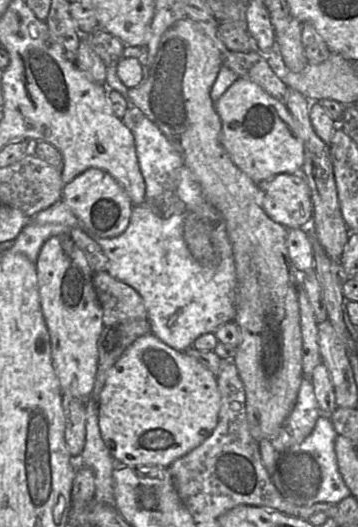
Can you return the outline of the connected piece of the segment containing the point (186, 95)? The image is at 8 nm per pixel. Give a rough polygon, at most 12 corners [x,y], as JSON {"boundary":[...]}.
{"boundary":[[191,19],[127,98],[222,215],[233,362],[248,428],[272,440],[302,381],[288,228],[221,143],[222,66]]}

